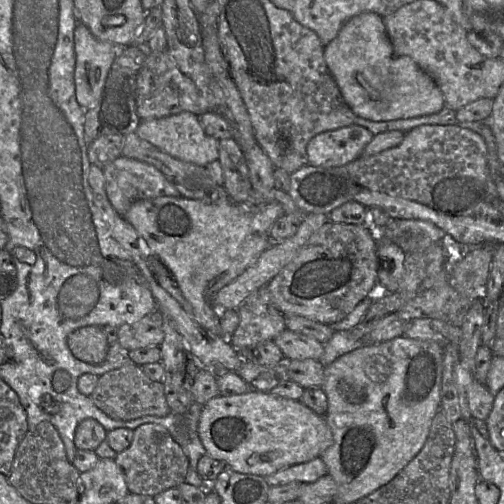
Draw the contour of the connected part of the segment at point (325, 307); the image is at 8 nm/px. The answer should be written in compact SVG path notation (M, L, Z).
M327 221L268 282L274 304L284 315L298 315L325 324L335 324L377 286L381 266L377 247L370 224Z

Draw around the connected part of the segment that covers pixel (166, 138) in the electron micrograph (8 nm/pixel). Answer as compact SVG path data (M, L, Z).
M183 112L161 119L142 120L136 133L141 139L184 162L206 167L219 157L219 140L208 135L201 126L198 116L192 113Z

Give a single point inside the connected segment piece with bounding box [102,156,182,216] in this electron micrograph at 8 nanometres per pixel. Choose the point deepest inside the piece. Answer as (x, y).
(126, 180)

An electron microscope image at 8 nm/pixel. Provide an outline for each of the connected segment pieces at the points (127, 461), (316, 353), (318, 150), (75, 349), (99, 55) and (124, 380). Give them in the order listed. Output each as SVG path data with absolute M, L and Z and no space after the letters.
M155 423L138 426L129 447L117 453L114 460L124 473L129 493L152 497L184 483L189 468L189 459L182 447L166 428Z
M285 329L274 340L288 359L318 360L324 353L323 343L312 336Z
M355 123L322 132L307 144L308 162L316 167L346 165L362 156L373 136L367 128Z
M97 325L74 330L67 337L67 345L77 359L90 364L104 362L110 346L102 327Z
M82 23L74 30L76 65L74 71L77 103L87 110L96 105L119 48L98 40Z
M134 362L100 375L90 397L101 411L114 420L130 421L144 416L165 417L171 412L162 382L150 379L141 366Z

